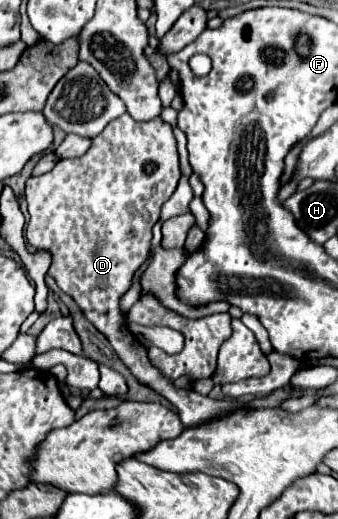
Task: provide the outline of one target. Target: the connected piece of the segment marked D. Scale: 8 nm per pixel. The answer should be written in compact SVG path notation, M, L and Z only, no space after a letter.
M122 114L92 140L92 146L84 156L58 160L50 172L28 178L26 202L30 222L26 238L34 248L52 252L48 274L78 302L86 318L106 334L130 372L178 408L184 428L208 424L218 420L218 416L224 418L242 408L280 408L284 400L300 394L304 388L286 384L266 398L256 398L252 402L212 400L194 390L176 388L148 362L146 348L134 350L130 346L132 336L122 328L124 316L118 300L130 288L134 272L146 260L152 226L158 222L164 202L174 194L178 180L180 168L172 126L162 118L136 122L130 114Z

